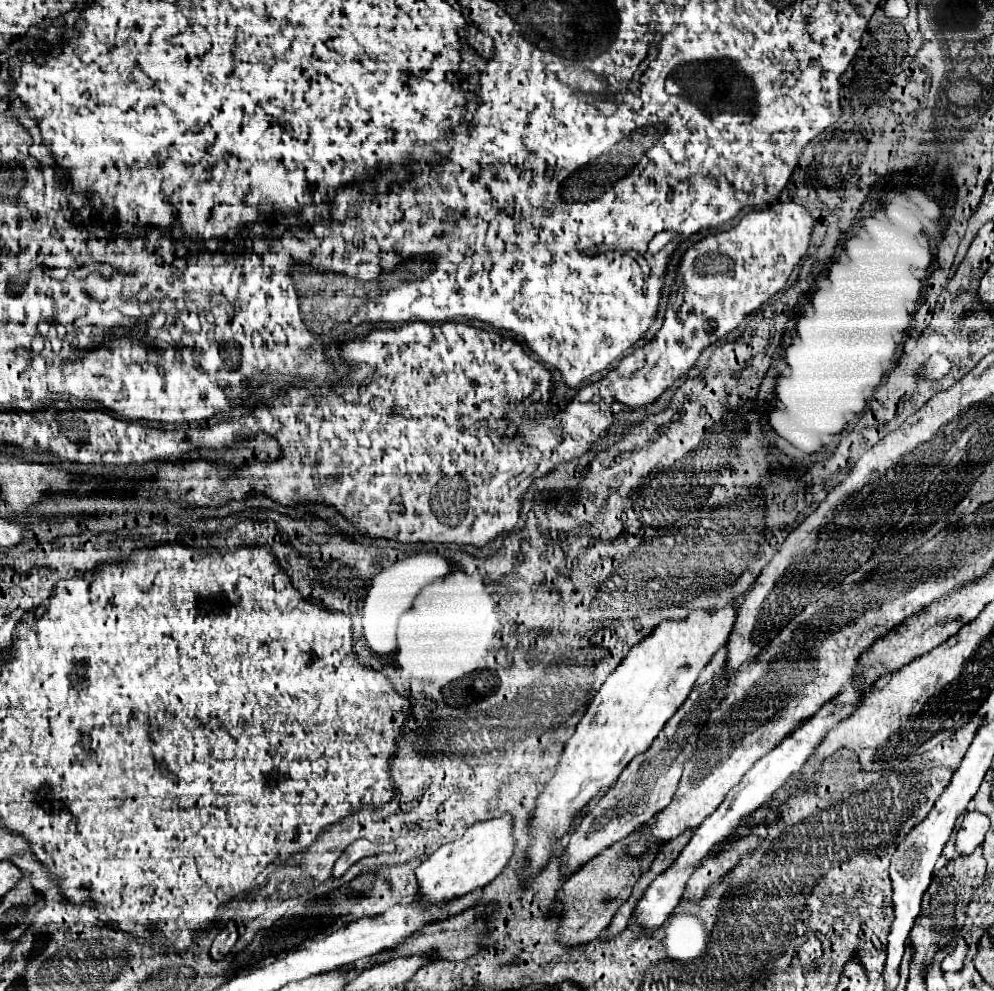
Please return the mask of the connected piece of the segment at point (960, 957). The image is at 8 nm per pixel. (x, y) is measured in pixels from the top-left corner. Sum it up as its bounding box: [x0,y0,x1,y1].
[941,938,969,972]

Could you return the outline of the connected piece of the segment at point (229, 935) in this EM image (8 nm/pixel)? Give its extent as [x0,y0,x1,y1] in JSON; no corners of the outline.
[209,922,237,960]

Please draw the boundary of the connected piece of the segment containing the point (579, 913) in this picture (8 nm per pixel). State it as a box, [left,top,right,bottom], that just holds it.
[559,834,657,946]

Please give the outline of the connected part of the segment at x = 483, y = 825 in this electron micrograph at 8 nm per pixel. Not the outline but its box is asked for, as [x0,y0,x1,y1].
[415,814,515,902]

